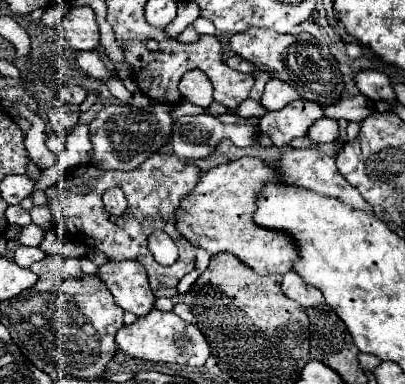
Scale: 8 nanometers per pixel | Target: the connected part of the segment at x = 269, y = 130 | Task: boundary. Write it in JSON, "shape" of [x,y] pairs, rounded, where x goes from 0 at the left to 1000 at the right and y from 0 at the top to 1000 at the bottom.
{"shape":[[[728,260],[684,292],[654,292],[640,313],[640,344],[659,349],[679,380],[709,380],[723,359],[753,354],[778,313],[798,302],[788,271]]]}

